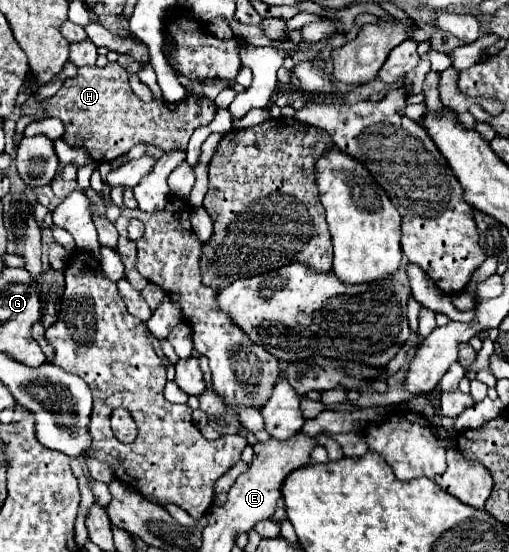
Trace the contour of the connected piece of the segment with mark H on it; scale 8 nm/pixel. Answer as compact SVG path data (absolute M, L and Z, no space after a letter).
M108 63L106 67L80 67L76 77L68 79L56 97L48 99L44 105L36 105L32 97L22 105L22 113L46 111L50 117L58 117L64 127L64 141L70 147L84 147L94 161L114 161L116 157L128 153L134 145L146 143L164 149L166 153L188 147L188 139L196 127L208 125L218 107L212 99L191 95L180 102L177 110L170 111L166 103L144 103L140 101L128 83L128 73L118 63Z

